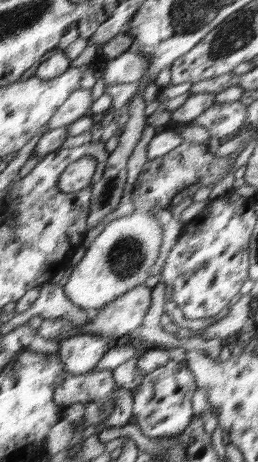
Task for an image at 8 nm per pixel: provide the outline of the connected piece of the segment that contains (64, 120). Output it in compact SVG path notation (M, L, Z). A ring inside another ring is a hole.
M79 88L74 91L70 98L58 109L54 118L46 125L44 134L48 134L50 131L63 126L70 126L78 118L88 114L88 109L92 103L90 89Z

